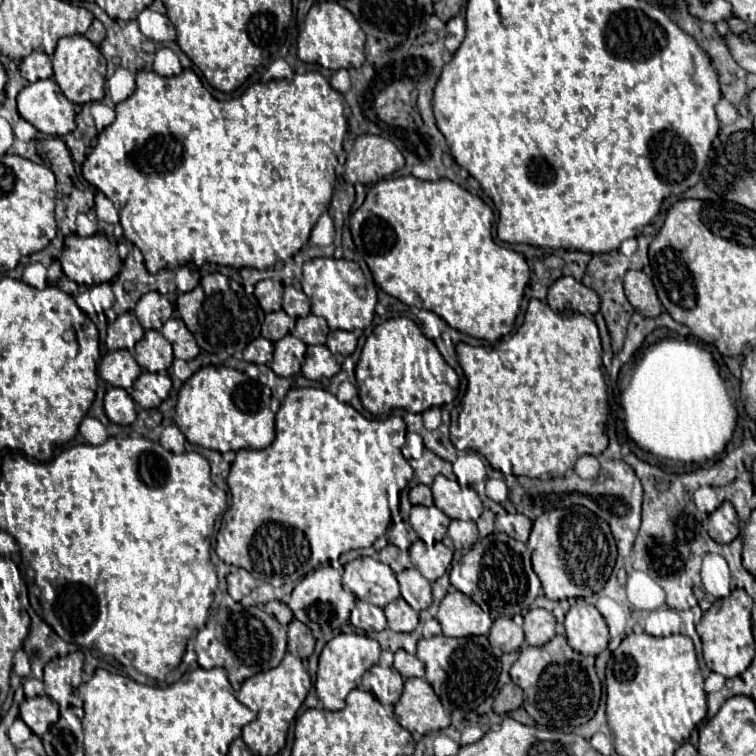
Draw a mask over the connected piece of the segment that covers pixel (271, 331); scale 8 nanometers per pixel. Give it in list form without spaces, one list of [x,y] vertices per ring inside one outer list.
[[[283,310],[271,312],[265,316],[265,322],[262,323],[261,336],[265,336],[271,342],[281,340],[287,336],[295,327],[296,320],[287,316]]]

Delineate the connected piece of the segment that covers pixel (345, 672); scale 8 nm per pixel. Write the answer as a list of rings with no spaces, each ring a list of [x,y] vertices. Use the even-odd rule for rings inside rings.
[[[337,634],[335,638],[331,638],[319,656],[319,670],[317,670],[317,680],[315,680],[317,698],[321,700],[323,708],[343,710],[347,694],[361,686],[361,676],[379,662],[379,654],[381,654],[379,642],[369,636]]]

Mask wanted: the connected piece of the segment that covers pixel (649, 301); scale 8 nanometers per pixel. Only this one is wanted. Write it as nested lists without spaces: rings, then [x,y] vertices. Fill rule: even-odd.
[[[629,270],[623,278],[623,286],[625,286],[625,296],[627,300],[633,304],[633,308],[649,318],[655,318],[663,312],[663,306],[657,298],[655,286],[651,282],[651,278],[641,272],[641,270]]]

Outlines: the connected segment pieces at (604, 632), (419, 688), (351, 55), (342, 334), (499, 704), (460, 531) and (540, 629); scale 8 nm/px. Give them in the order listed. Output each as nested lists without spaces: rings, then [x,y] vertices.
[[[573,604],[565,616],[567,642],[583,656],[597,656],[607,648],[609,630],[593,604]]]
[[[409,678],[405,682],[405,690],[395,704],[395,716],[405,730],[419,734],[435,734],[451,724],[441,700],[423,678]]]
[[[315,2],[311,6],[303,30],[299,32],[297,44],[299,44],[297,56],[303,62],[315,62],[329,70],[359,68],[365,62],[365,52],[363,52],[365,32],[361,30],[359,22],[353,18],[353,14],[347,8],[339,6],[337,2]]]
[[[333,330],[327,336],[327,348],[333,354],[341,354],[341,356],[349,356],[355,352],[357,346],[357,338],[353,336],[353,332],[347,330]]]
[[[505,684],[493,702],[493,710],[497,714],[507,714],[521,706],[523,706],[523,690],[515,684]]]
[[[451,520],[451,528],[443,539],[443,544],[453,550],[471,550],[471,546],[477,542],[477,524],[473,520]]]
[[[531,608],[525,614],[525,640],[531,646],[543,646],[555,636],[555,616],[543,608]]]

